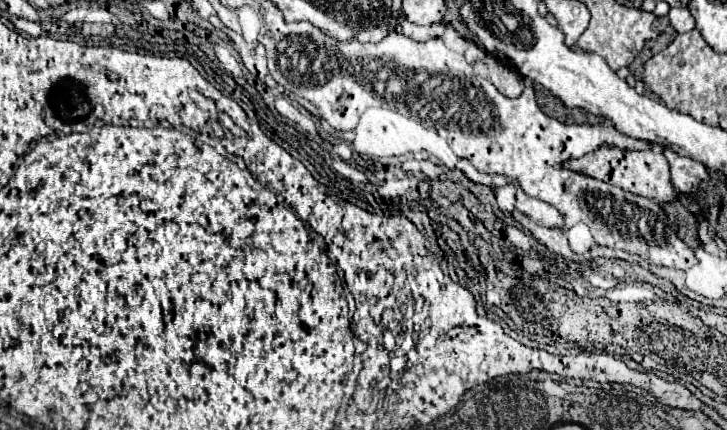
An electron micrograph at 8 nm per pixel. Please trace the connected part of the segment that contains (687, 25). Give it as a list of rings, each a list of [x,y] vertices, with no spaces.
[[[670,8],[670,14],[668,14],[668,18],[670,18],[670,24],[672,24],[672,28],[676,30],[676,32],[688,32],[690,28],[694,28],[694,22],[688,18],[688,10],[686,8]]]

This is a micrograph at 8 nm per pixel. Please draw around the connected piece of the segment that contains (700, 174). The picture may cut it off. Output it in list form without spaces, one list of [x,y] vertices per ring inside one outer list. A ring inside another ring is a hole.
[[[660,148],[660,150],[668,158],[672,184],[676,186],[678,192],[696,192],[696,188],[702,180],[710,180],[708,170],[700,162],[696,162],[692,158],[682,158],[668,148]]]

